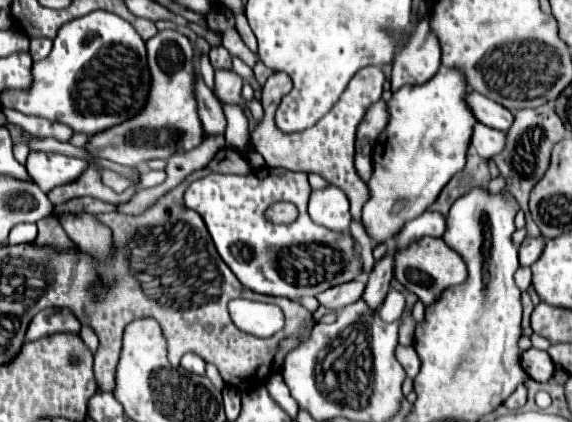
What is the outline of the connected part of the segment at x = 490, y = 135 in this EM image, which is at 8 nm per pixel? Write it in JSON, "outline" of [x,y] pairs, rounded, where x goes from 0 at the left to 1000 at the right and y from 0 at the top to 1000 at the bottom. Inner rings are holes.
{"outline":[[[832,294],[822,346],[836,370],[864,374],[864,365],[874,365],[885,346],[885,313],[871,313],[846,294]]]}

